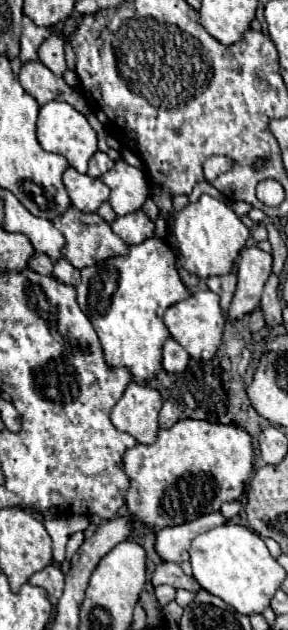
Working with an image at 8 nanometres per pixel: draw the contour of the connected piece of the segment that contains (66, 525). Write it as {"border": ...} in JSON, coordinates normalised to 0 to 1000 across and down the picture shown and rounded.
{"border":[[[87,805],[87,811],[101,811],[122,824],[135,824],[163,846],[184,856],[184,887],[212,894],[212,906],[233,910],[240,894],[226,887],[226,868],[233,868],[233,856],[247,846],[267,843],[295,843],[309,837],[309,821],[295,817],[212,817],[198,824],[156,824],[142,814],[128,814],[115,805]]]}

